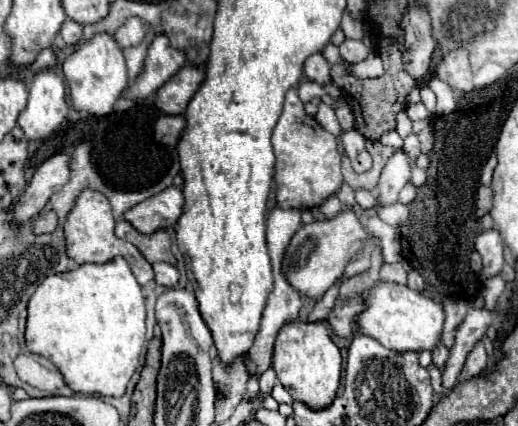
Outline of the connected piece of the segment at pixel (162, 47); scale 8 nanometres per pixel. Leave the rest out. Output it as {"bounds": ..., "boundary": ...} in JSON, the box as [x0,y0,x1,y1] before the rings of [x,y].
{"bounds":[124,34,188,98],"boundary":[[[158,34],[148,48],[146,68],[136,78],[136,82],[124,92],[124,98],[146,98],[152,96],[172,74],[176,74],[184,64],[188,64],[186,54],[176,50],[166,34]]]}

